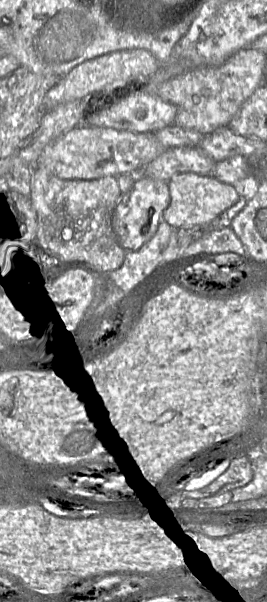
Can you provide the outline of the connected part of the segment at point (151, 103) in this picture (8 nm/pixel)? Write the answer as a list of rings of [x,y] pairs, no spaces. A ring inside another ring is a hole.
[[[141,90],[120,99],[98,113],[84,115],[80,125],[136,133],[155,133],[172,125],[175,116],[175,106]]]

